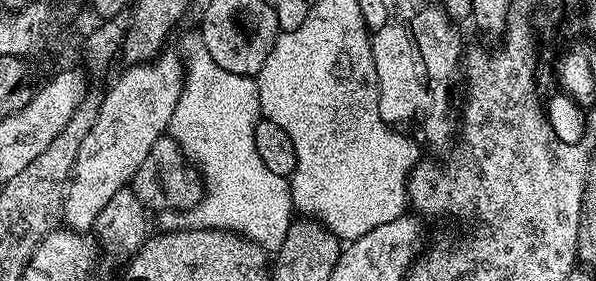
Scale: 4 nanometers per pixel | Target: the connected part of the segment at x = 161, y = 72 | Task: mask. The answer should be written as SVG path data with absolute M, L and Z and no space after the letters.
M168 49L157 55L151 63L129 66L128 72L108 92L103 92L98 117L94 121L94 129L86 133L82 146L78 149L72 178L68 180L68 190L64 193L62 219L71 230L77 233L91 232L96 226L98 213L106 209L106 201L110 201L110 197L114 197L118 189L131 184L142 161L146 161L146 157L150 155L150 149L154 149L158 140L165 138L170 117L174 117L174 105L179 104L178 97L184 88L185 60L179 54L177 55Z

